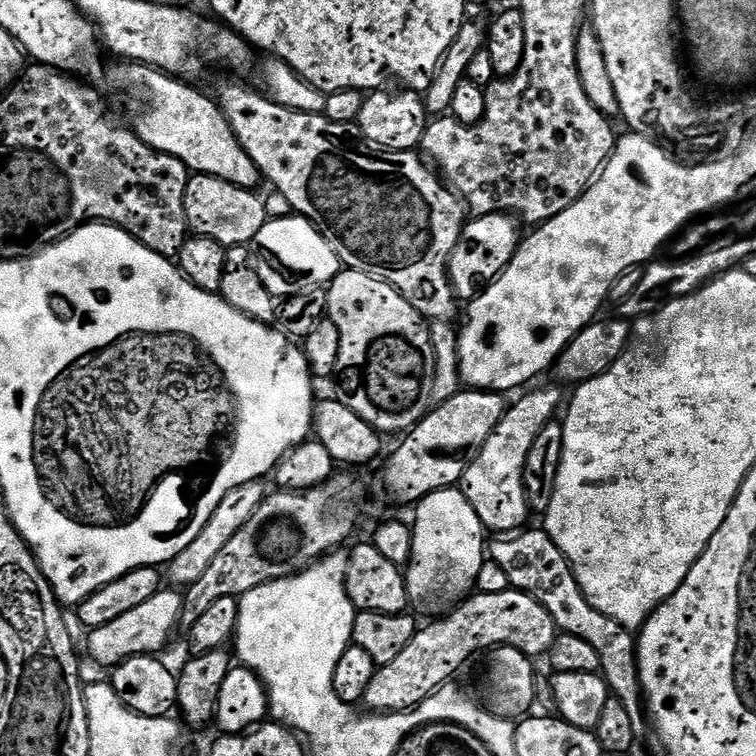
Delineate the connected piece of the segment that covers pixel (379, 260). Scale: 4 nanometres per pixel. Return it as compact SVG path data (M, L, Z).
M228 84L221 90L220 96L218 95L218 103L224 112L224 116L230 122L230 126L234 130L238 142L246 150L246 154L250 154L254 166L258 166L261 177L267 183L269 180L273 184L271 187L284 195L286 202L290 202L293 213L311 220L319 228L322 235L330 242L332 249L338 254L344 268L362 270L362 274L370 274L374 278L394 286L404 295L406 302L410 302L410 306L414 306L414 310L418 310L418 314L429 322L455 321L458 297L456 291L452 289L452 283L448 277L448 259L454 250L454 246L458 246L458 238L462 234L466 223L466 215L464 216L466 208L460 197L444 183L443 179L415 151L390 152L375 147L363 139L353 125L330 122L330 118L326 118L318 112L295 112L292 108L277 104L275 100L269 98L263 91L261 92L255 92L254 89L247 88L244 84Z

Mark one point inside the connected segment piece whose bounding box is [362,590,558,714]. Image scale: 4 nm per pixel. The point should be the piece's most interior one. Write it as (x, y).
(513, 619)

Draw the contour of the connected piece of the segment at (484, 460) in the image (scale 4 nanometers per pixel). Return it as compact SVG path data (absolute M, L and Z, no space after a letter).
M540 388L537 392L525 391L516 405L509 407L498 422L494 434L486 438L479 454L468 463L458 488L470 506L474 508L485 529L492 534L512 534L523 529L530 517L528 499L524 489L526 454L534 446L534 438L542 434L547 424L553 423L556 407L560 404L560 392L556 388Z

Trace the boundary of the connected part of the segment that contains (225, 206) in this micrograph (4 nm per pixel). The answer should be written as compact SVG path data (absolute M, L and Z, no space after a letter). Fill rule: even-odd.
M193 175L186 186L186 222L191 235L210 238L225 249L239 248L253 243L270 218L266 214L265 197L253 189L234 186L213 176Z

